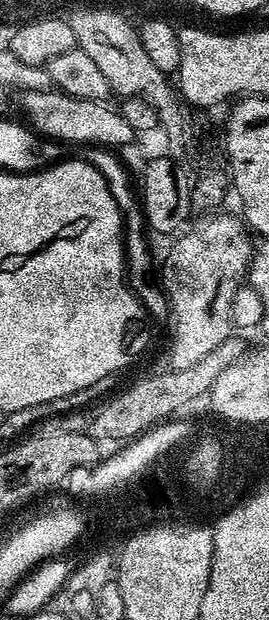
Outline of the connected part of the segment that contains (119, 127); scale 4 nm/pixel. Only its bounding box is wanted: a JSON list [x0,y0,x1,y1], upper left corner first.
[23,89,135,149]

